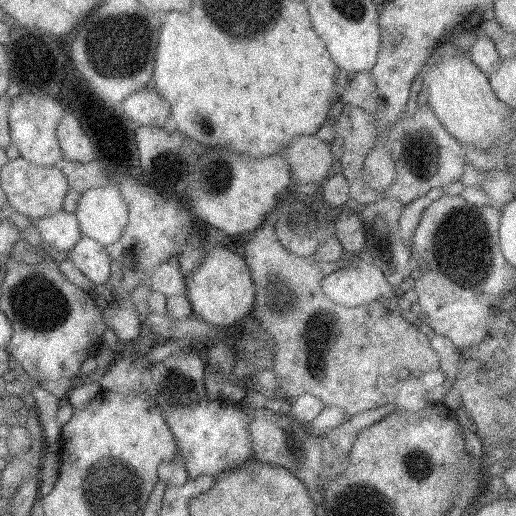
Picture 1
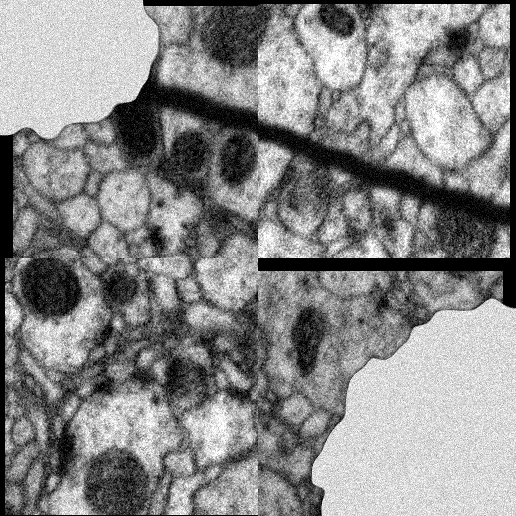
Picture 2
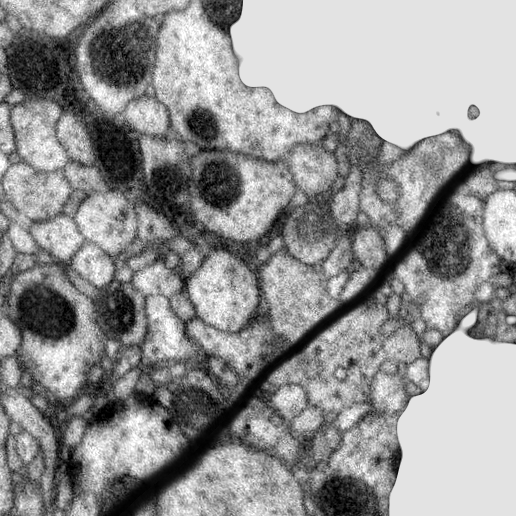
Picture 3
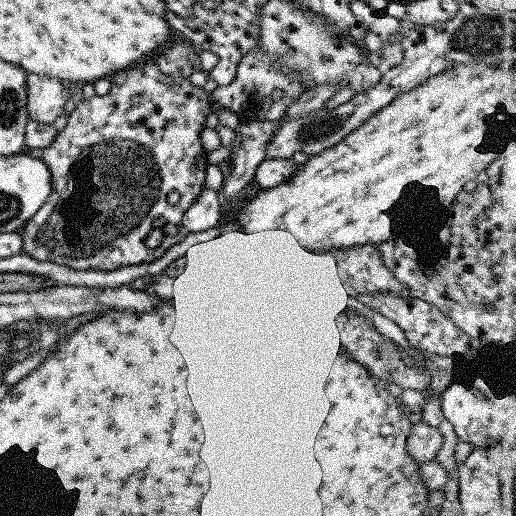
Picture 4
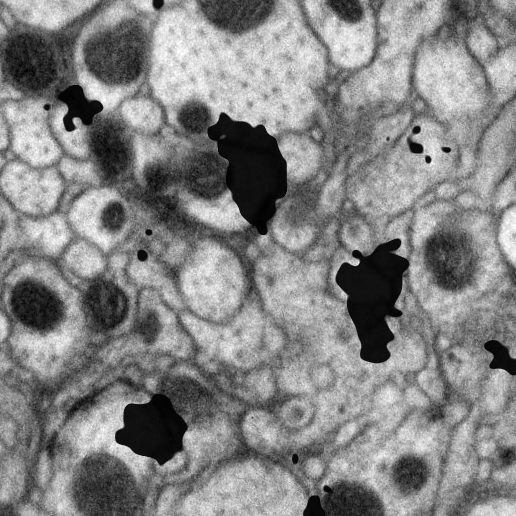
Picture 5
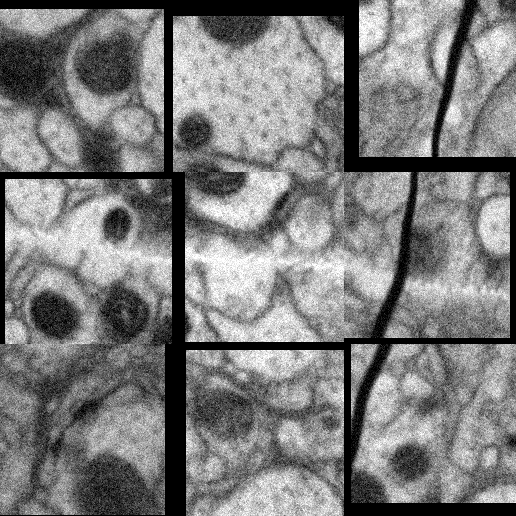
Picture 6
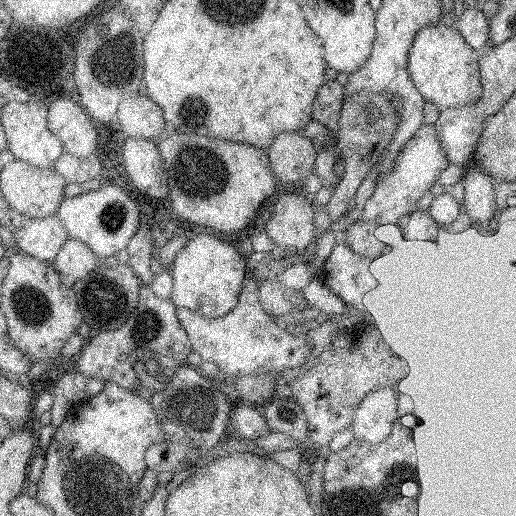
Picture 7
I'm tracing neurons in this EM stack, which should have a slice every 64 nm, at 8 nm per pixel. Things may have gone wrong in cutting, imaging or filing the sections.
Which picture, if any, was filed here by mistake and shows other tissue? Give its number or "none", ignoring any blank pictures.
4

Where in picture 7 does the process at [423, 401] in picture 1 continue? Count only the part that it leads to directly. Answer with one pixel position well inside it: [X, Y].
[377, 415]

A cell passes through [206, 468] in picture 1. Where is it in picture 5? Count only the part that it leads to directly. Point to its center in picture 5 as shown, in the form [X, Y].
[203, 444]

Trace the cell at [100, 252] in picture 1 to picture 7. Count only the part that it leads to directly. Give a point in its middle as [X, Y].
[76, 260]

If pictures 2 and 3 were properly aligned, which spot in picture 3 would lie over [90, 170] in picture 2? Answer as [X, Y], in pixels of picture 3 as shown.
[72, 192]

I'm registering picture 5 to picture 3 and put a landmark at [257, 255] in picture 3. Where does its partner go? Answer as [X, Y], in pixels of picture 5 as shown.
[247, 246]

